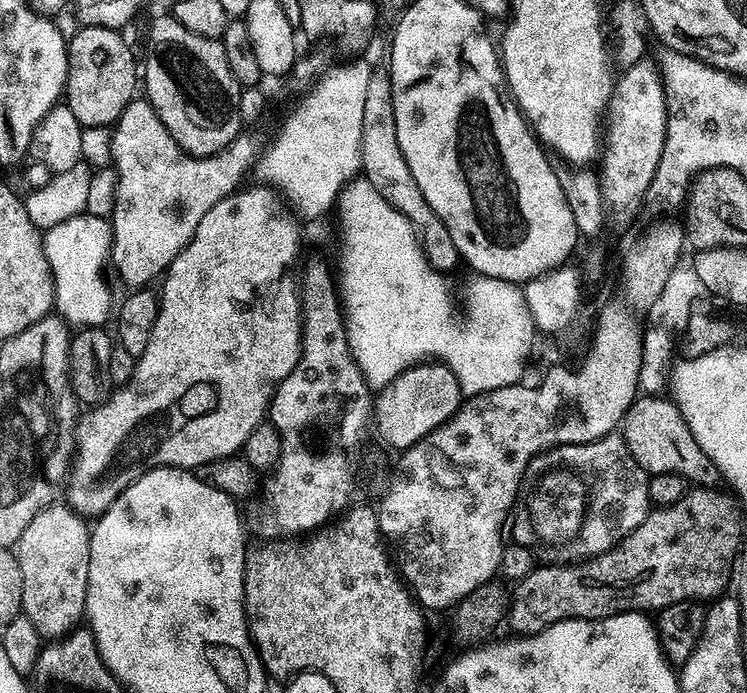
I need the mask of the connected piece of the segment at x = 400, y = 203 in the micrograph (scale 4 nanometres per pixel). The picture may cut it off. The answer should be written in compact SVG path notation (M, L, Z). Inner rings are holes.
M373 71L370 87L366 90L366 103L362 114L362 146L360 147L360 166L363 179L374 186L378 194L391 208L398 210L410 222L416 232L416 240L424 256L435 272L448 274L455 264L461 263L458 250L454 246L454 238L450 238L450 230L442 226L442 218L430 210L430 202L426 202L422 190L418 190L418 182L414 182L414 174L410 174L410 166L402 158L398 146L398 136L394 130L394 112L392 110L392 84L383 71Z

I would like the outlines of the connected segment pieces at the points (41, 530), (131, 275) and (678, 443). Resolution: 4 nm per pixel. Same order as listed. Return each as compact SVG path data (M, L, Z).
M48 505L26 526L14 551L22 566L22 608L39 633L64 634L73 629L85 613L89 580L89 538L87 521L67 505Z
M133 98L121 116L111 125L112 156L111 167L114 169L115 183L111 191L112 206L110 215L110 264L116 267L125 289L135 290L151 285L152 279L163 277L172 265L172 259L192 241L198 222L202 222L206 210L231 192L237 191L245 183L244 175L257 167L262 155L262 146L248 133L241 131L222 150L212 156L192 156L174 142L170 130L158 118L154 106L147 98Z
M658 394L641 395L624 415L622 435L634 462L638 462L638 466L642 466L642 470L649 476L678 474L684 477L689 485L701 488L716 488L722 480L718 466L714 466L714 462L710 462L710 458L706 458L706 450L702 450L702 446L698 446L698 442L694 442L694 434L690 434L688 423L682 418L676 404L669 399L666 399L667 401L662 399L664 398Z

